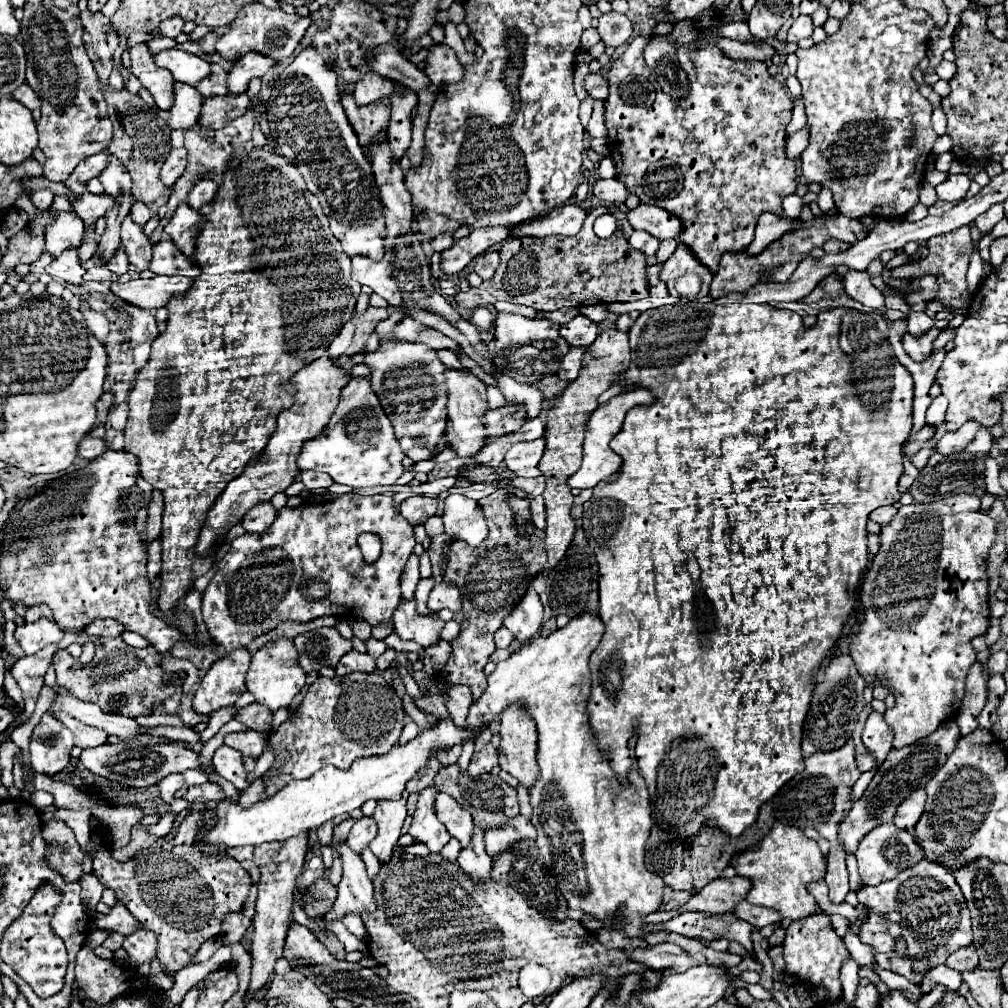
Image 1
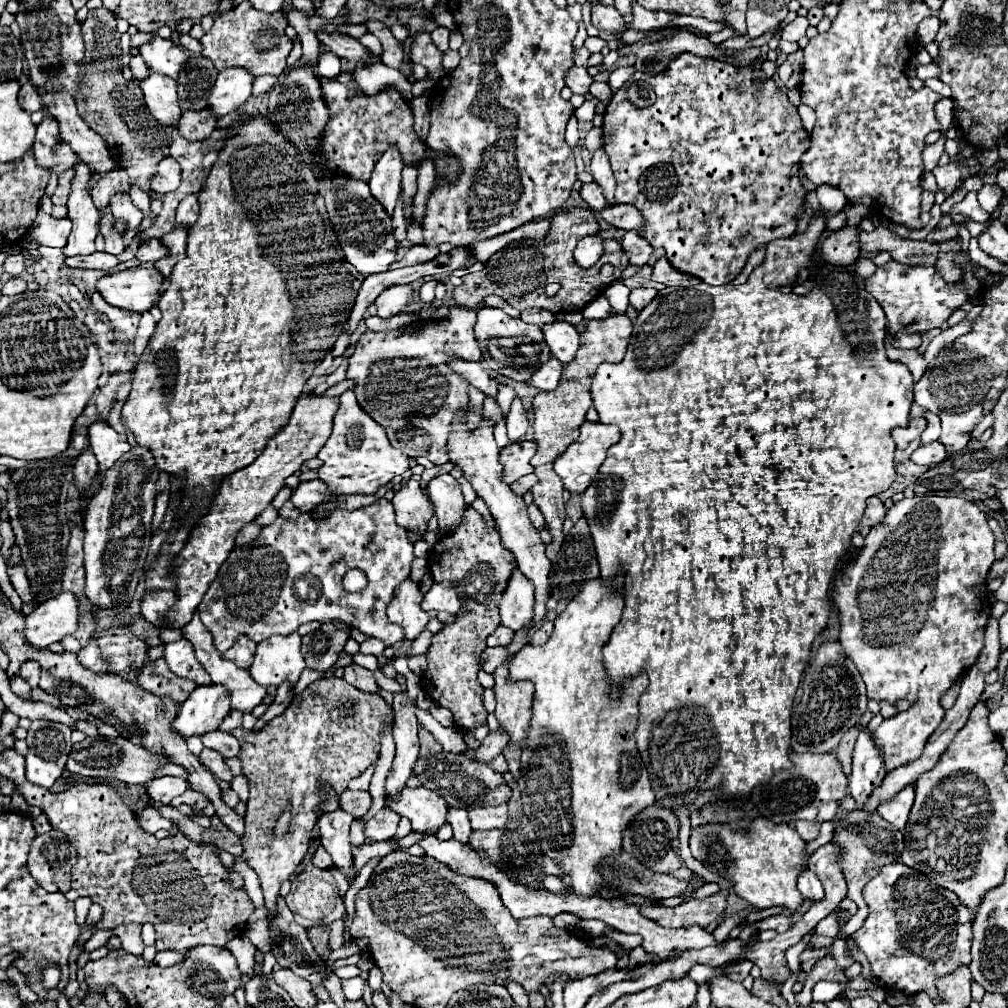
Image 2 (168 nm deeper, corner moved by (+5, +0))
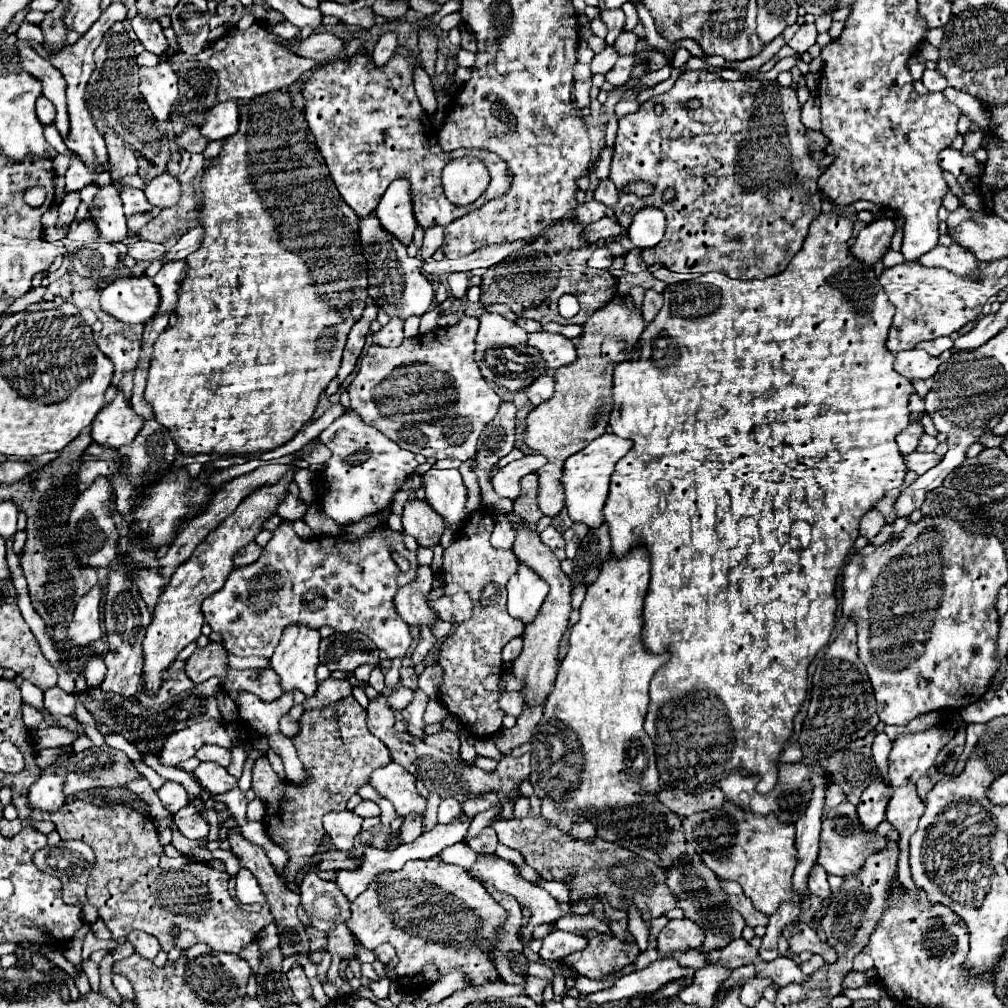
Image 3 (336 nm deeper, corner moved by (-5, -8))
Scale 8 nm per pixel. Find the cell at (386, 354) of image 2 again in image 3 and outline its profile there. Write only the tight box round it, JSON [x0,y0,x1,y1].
[349,317,501,461]

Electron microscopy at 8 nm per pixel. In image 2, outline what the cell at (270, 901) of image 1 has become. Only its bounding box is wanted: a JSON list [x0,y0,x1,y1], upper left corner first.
[231,681,393,911]

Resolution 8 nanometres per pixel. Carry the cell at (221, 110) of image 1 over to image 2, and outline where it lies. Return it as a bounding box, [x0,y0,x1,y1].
[179,109,215,141]

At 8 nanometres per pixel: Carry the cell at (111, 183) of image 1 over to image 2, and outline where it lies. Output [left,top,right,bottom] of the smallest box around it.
[43,93,115,177]

